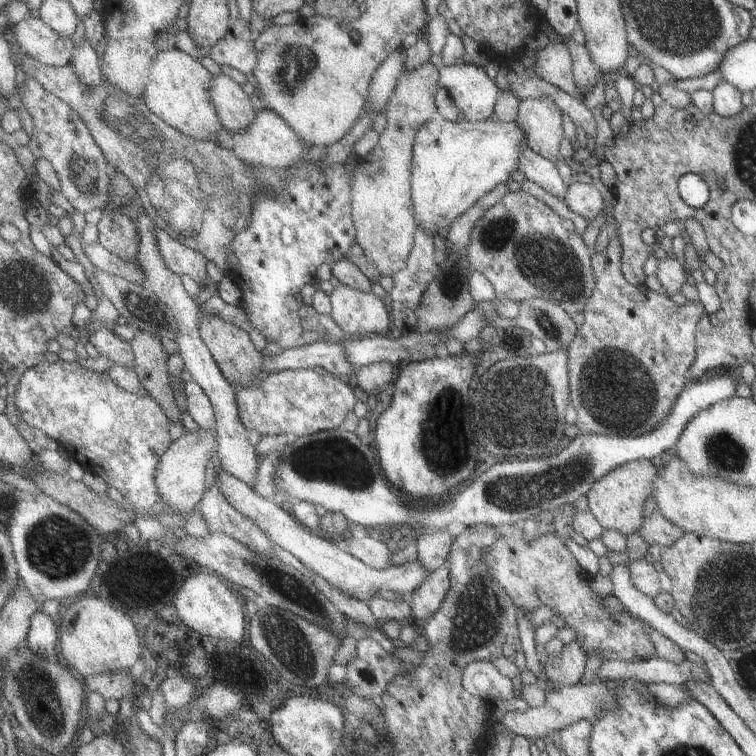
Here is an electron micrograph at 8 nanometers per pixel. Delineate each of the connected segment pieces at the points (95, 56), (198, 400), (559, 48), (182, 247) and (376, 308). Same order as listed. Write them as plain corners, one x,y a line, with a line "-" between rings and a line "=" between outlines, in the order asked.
87,39
83,40
81,46
75,51
72,62
78,76
82,77
82,84
92,88
102,83
104,74
102,68
100,68
100,61
101,56
97,48
92,47
92,44
=
196,380
183,384
189,402
189,414
200,427
217,430
217,414
211,398
=
549,42
537,50
536,72
540,79
561,88
578,100
585,98
576,86
572,72
571,54
564,43
=
157,228
160,250
167,266
179,275
187,274
206,286
212,279
208,276
210,259
202,251
193,249
166,229
=
342,284
331,297
331,315
348,337
365,337
368,334
391,335
393,314
390,314
384,298
380,298
378,294

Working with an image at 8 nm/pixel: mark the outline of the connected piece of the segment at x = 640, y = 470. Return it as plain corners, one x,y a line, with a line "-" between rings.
650,459
633,460
613,468
587,492
588,510
602,528
617,530
626,536
634,534
641,527
643,506
646,499
653,494
653,480
658,471

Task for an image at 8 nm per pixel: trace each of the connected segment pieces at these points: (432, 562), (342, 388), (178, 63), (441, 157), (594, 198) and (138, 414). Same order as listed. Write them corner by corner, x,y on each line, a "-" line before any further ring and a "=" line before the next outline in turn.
443,529
425,532
415,541
418,560
422,561
430,571
436,570
447,561
453,538
=
314,369
278,371
268,375
258,386
238,389
240,416
251,432
258,429
264,436
294,433
303,437
337,429
358,402
352,387
346,378
330,372
324,376
=
185,50
162,51
154,61
151,82
147,84
143,98
152,112
180,132
200,140
217,141
217,134
225,126
211,96
214,77
200,60
=
439,117
428,121
417,134
413,164
413,201
419,226
444,238
454,222
480,198
493,190
497,184
505,182
517,169
519,148
527,145
525,134
516,122
497,123
485,121
447,121
=
571,182
563,200
574,214
584,217
588,222
594,220
606,206
602,193
592,183
=
44,361
22,376
17,390
17,407
32,426
62,443
68,455
94,475
101,476
110,487
124,494
128,504
148,512
162,502
157,485
157,472
166,451
173,446
169,414
152,396
143,397
118,386
108,371
100,372
76,361

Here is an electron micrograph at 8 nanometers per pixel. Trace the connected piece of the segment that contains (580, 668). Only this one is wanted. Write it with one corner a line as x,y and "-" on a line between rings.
577,640
565,644
560,650
560,655
550,655
542,664
547,684
555,689
559,686
580,683
585,671
587,657
585,648

